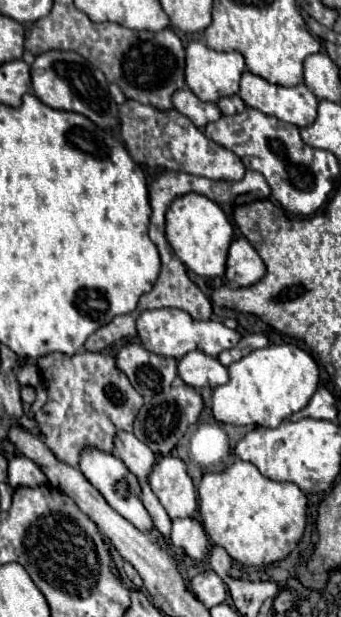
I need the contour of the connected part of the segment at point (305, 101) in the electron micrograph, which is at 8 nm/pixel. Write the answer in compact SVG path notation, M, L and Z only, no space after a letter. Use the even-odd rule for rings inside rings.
M243 72L241 84L239 84L239 96L241 96L241 100L247 106L257 108L257 110L261 110L265 114L277 116L279 120L285 120L285 122L295 124L299 128L309 126L315 120L315 116L317 116L317 104L319 104L319 100L317 100L317 96L305 84L297 84L297 86L277 86L277 84L269 84L261 76L255 76L251 72Z

